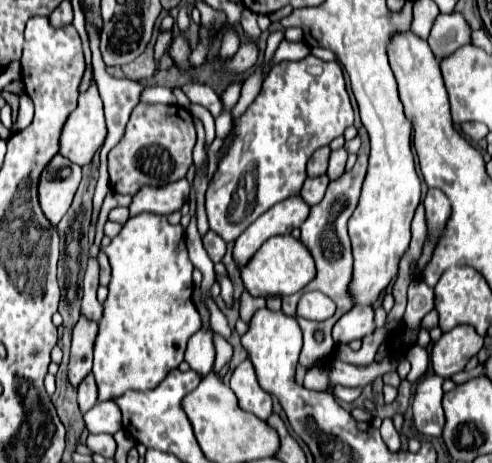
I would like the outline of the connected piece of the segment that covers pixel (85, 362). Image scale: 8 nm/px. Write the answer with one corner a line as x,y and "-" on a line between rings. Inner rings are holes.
80,318
72,330
72,346
68,360
68,382
78,386
92,368
92,344
98,334
98,324
86,318

